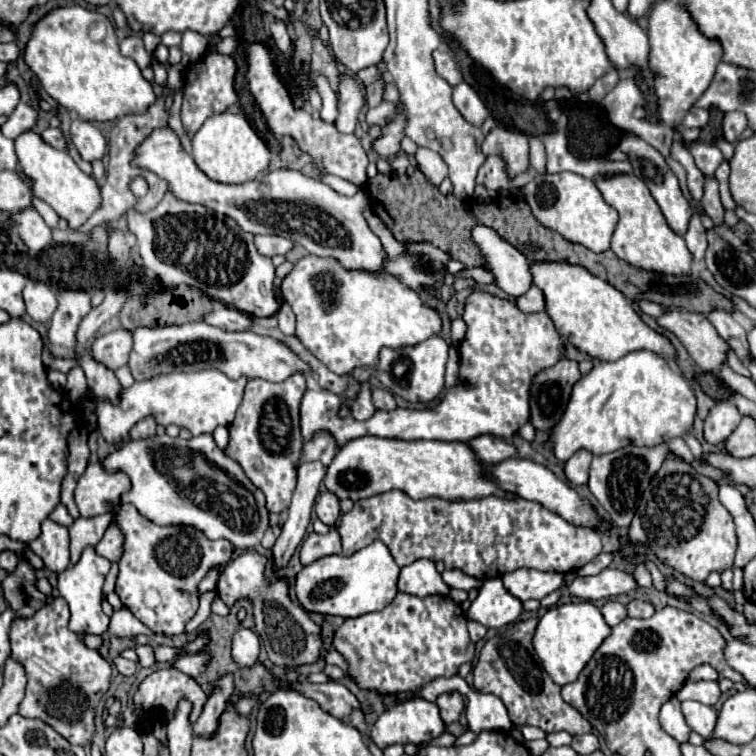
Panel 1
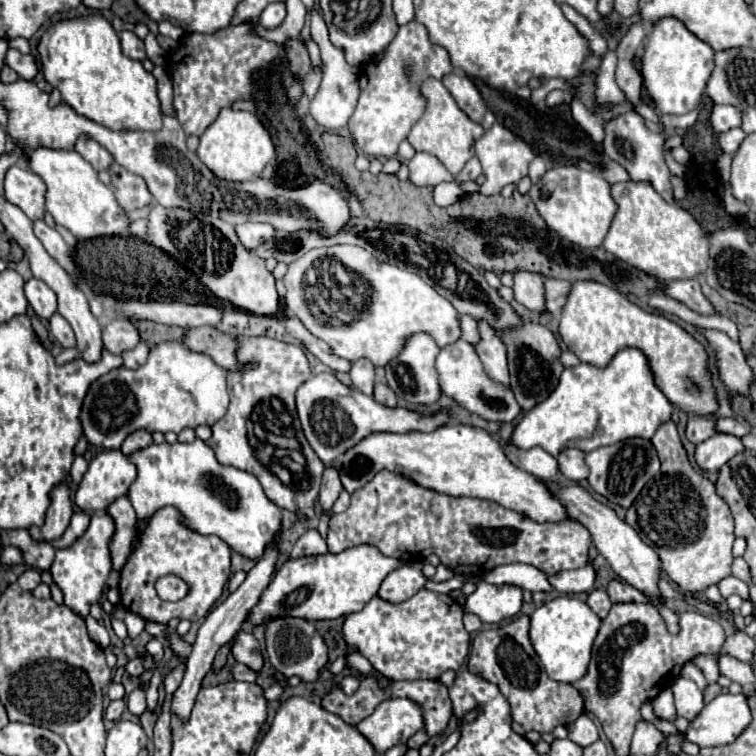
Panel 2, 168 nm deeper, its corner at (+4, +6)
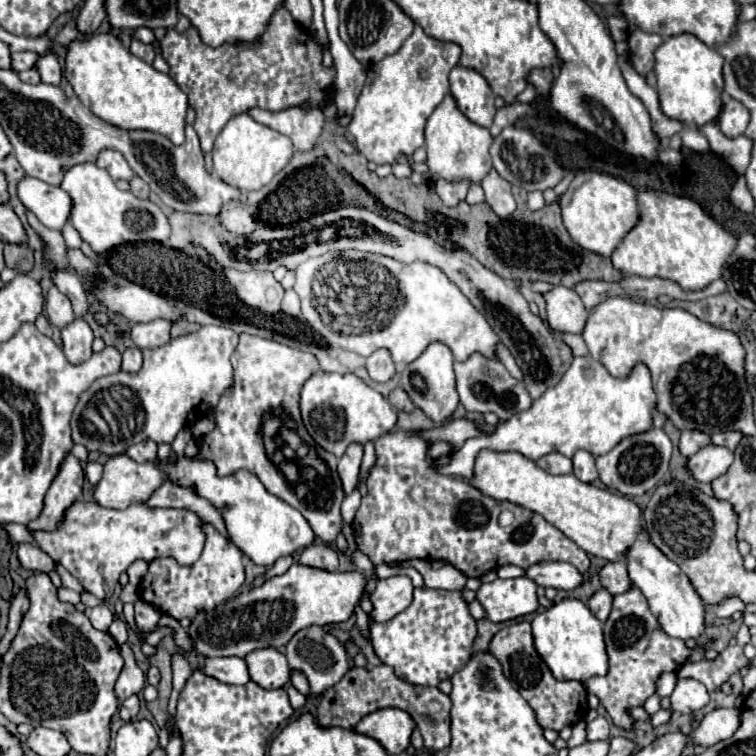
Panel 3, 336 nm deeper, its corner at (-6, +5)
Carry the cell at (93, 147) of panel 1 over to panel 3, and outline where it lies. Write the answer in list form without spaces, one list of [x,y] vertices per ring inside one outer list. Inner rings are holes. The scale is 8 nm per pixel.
[[[103,150],[103,152],[99,152],[99,156],[97,156],[97,162],[95,162],[99,168],[105,168],[109,174],[111,174],[111,178],[113,180],[131,180],[131,176],[135,174],[131,168],[129,168],[129,164],[127,164],[127,160],[123,158],[123,154],[121,152],[117,152],[117,150]]]

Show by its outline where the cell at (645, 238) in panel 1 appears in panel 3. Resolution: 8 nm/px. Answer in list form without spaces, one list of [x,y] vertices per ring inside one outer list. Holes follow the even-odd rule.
[[[645,190],[637,192],[639,222],[627,232],[615,248],[611,260],[625,276],[637,274],[643,278],[669,278],[681,284],[683,290],[701,290],[709,282],[721,278],[723,260],[735,246],[735,236],[721,228],[703,208],[691,198]]]

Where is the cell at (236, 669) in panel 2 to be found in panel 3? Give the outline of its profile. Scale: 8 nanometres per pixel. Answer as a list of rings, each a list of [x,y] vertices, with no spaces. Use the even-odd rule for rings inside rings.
[[[231,656],[231,658],[207,658],[203,672],[207,672],[209,676],[213,676],[225,684],[247,684],[251,680],[245,660],[235,658],[235,656]]]

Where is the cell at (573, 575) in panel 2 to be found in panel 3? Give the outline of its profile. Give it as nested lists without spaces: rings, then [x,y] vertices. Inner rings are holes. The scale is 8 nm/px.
[[[543,562],[527,570],[527,578],[535,580],[539,586],[553,586],[557,590],[575,590],[581,586],[581,572],[567,562]]]

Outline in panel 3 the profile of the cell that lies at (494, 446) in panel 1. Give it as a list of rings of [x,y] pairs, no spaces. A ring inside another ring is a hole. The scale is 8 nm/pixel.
[[[551,452],[551,454],[543,456],[543,458],[539,458],[535,464],[539,468],[543,468],[545,472],[549,472],[549,474],[571,474],[573,472],[571,460],[567,456],[563,456],[563,454],[559,454],[559,452]]]

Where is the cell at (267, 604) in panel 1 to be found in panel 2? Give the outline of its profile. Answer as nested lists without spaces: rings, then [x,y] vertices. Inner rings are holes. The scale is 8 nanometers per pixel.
[[[295,617],[273,619],[265,627],[265,637],[267,637],[267,657],[277,673],[281,673],[285,679],[297,675],[301,681],[307,683],[319,679],[319,673],[327,665],[329,657],[327,657],[327,645],[323,643],[313,623]]]

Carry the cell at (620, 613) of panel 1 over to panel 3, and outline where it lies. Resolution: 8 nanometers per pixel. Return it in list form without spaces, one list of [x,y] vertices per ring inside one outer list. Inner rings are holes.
[[[601,588],[599,592],[595,592],[595,594],[591,596],[591,600],[589,600],[587,604],[589,604],[591,612],[593,612],[601,622],[605,622],[605,620],[609,618],[609,614],[611,614],[611,608],[613,608],[613,594],[607,592],[605,588]]]

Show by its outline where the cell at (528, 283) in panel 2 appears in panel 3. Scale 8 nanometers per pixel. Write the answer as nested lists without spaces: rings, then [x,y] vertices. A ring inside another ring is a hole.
[[[555,286],[549,292],[545,292],[543,298],[545,298],[547,322],[553,330],[575,334],[583,330],[589,312],[583,308],[583,302],[573,290],[565,286]]]

